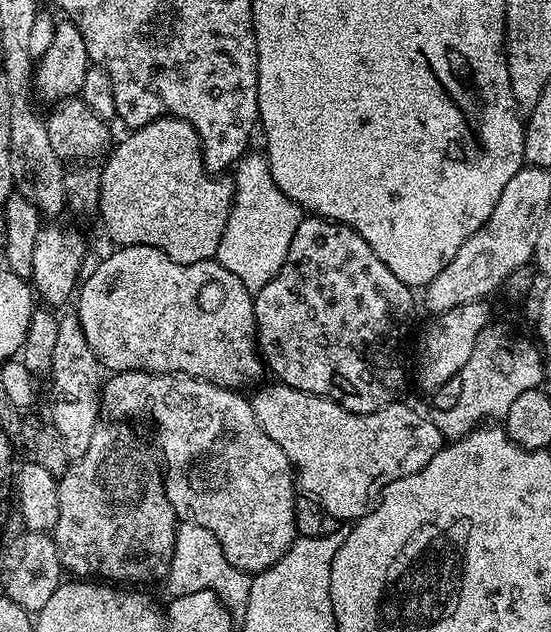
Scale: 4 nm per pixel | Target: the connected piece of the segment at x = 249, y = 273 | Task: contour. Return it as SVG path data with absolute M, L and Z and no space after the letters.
M253 150L242 156L236 172L233 205L215 259L255 294L267 286L275 274L279 274L303 212L295 202L291 202L291 198L287 198L287 194L283 194L283 190L279 190L279 186L275 186L269 162L260 151Z

